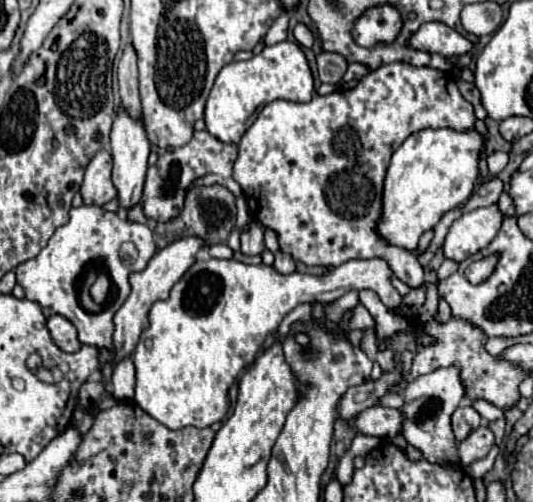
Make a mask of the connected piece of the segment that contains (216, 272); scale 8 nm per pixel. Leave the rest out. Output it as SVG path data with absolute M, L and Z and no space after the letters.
M205 258L197 260L183 278L171 288L171 296L167 300L159 300L151 306L149 326L143 330L139 344L133 352L137 386L135 386L135 402L155 420L165 424L171 430L197 426L207 428L215 422L221 422L229 410L229 388L241 374L241 370L251 364L263 346L269 332L275 332L281 320L301 302L333 302L347 294L349 290L373 290L381 302L395 310L401 306L403 298L391 286L391 268L385 260L349 260L323 276L311 274L279 274L273 266L249 266L237 260L217 260Z

